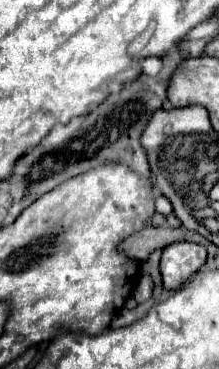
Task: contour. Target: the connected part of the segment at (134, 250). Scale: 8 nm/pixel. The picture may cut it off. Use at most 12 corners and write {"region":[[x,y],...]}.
{"region":[[147,227],[121,249],[145,261],[155,249],[193,241],[185,227]]}

